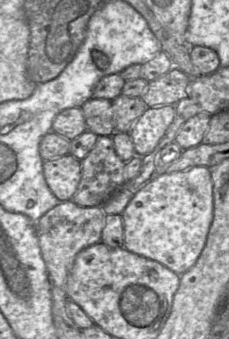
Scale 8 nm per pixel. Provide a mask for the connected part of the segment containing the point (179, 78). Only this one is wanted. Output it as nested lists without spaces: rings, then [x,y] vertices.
[[[173,66],[166,74],[148,82],[148,86],[140,98],[147,107],[175,106],[186,97],[190,82],[190,77]]]

